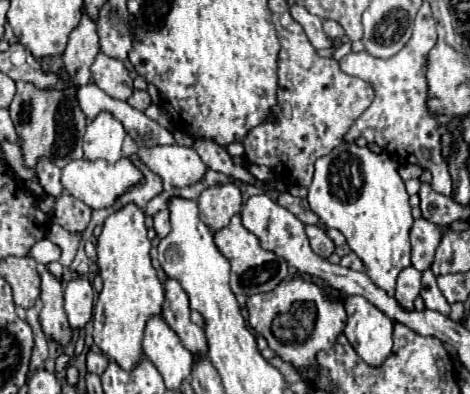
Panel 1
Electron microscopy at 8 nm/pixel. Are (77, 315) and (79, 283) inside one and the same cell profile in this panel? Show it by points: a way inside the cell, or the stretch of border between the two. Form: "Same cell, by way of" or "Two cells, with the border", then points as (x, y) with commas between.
Same cell, by way of (71, 309)

